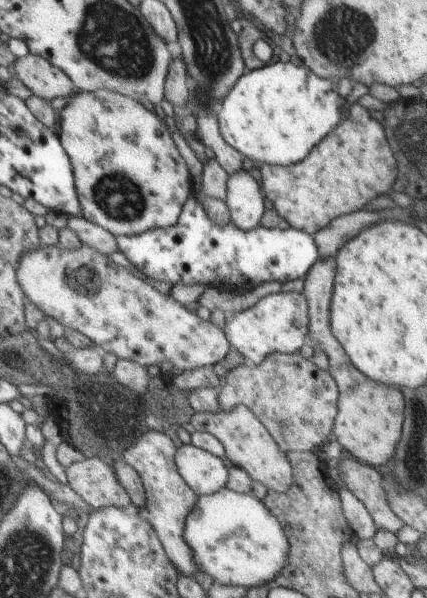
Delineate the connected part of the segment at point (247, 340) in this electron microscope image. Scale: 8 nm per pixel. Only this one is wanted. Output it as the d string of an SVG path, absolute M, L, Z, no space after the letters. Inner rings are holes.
M280 291L259 299L245 311L229 314L223 334L248 363L259 365L271 353L299 353L309 331L309 323L307 299L302 293Z

